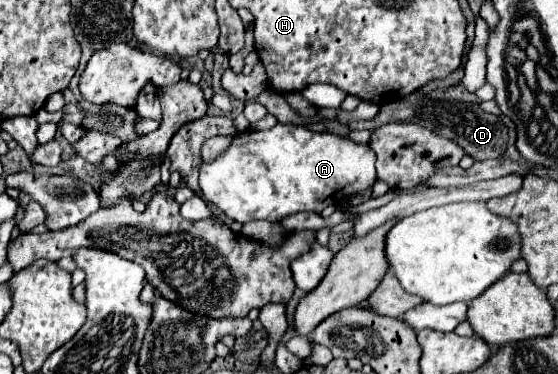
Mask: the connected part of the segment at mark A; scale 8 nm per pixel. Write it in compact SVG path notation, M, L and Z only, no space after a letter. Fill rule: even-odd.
M277 123L275 127L271 129L265 129L265 131L245 131L245 133L239 133L233 137L233 143L231 147L221 153L213 163L203 163L201 165L201 171L199 171L199 187L205 195L205 199L213 205L217 205L217 209L229 217L231 221L241 221L241 223L249 223L253 219L265 219L265 221L271 221L271 223L277 223L281 221L283 217L287 215L293 215L293 213L299 213L299 211L315 211L315 213L321 213L321 209L327 205L327 203L335 203L335 201L341 201L353 193L361 193L365 191L371 183L375 181L375 151L371 151L371 145L369 143L355 143L351 141L349 137L341 137L341 135L335 135L335 133L329 133L329 131L311 131L307 127L297 127L297 125L281 125Z

